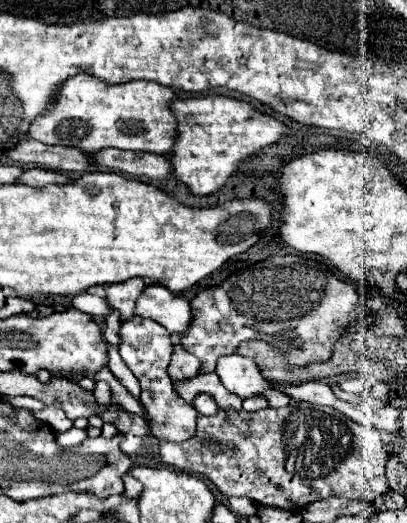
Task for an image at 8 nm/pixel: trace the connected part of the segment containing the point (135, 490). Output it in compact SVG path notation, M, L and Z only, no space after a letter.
M125 474L123 484L125 484L125 492L123 494L129 496L129 498L137 498L141 494L141 490L143 490L143 484L139 480L135 480L135 478L131 478L129 474Z

